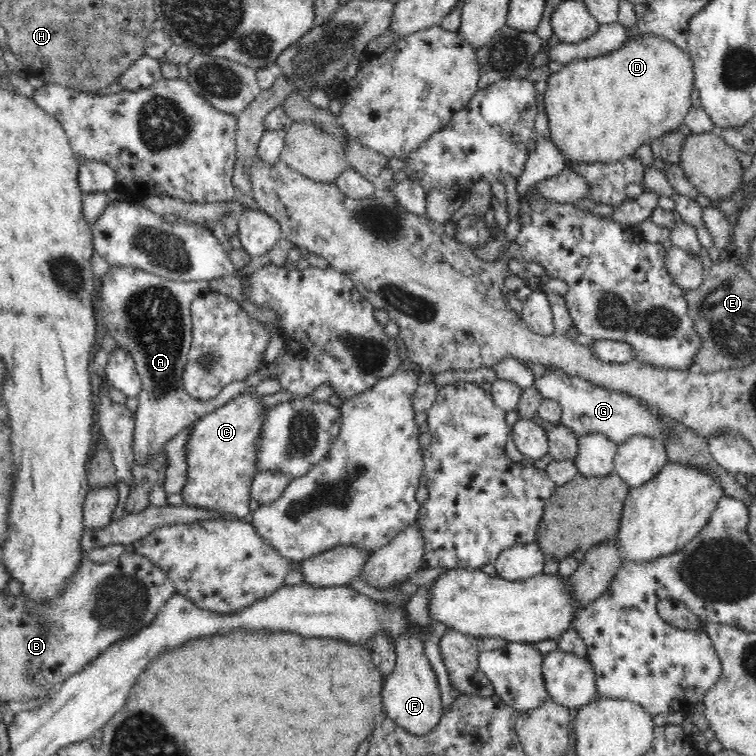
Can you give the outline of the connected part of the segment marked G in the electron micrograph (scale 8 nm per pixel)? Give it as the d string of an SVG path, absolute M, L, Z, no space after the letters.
M546 371L541 377L535 378L535 388L543 398L556 401L562 409L560 425L571 429L576 437L590 434L602 434L614 444L622 444L632 437L655 438L666 444L669 427L665 426L640 399L618 391L608 390L604 386L596 386L589 380L568 376L563 372Z

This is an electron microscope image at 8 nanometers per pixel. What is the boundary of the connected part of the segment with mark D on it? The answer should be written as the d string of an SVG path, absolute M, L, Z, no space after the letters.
M641 34L641 37L628 36L628 42L620 50L563 65L559 71L551 73L547 82L543 105L549 120L549 137L556 148L571 164L608 164L633 156L642 144L650 144L655 138L678 130L691 107L694 69L687 50L659 36Z

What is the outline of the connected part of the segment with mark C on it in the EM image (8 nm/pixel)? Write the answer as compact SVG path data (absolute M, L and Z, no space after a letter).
M244 392L230 402L205 414L193 426L185 444L187 481L180 491L184 506L211 508L244 521L251 511L250 489L256 470L259 434L268 406L262 405L255 392Z

